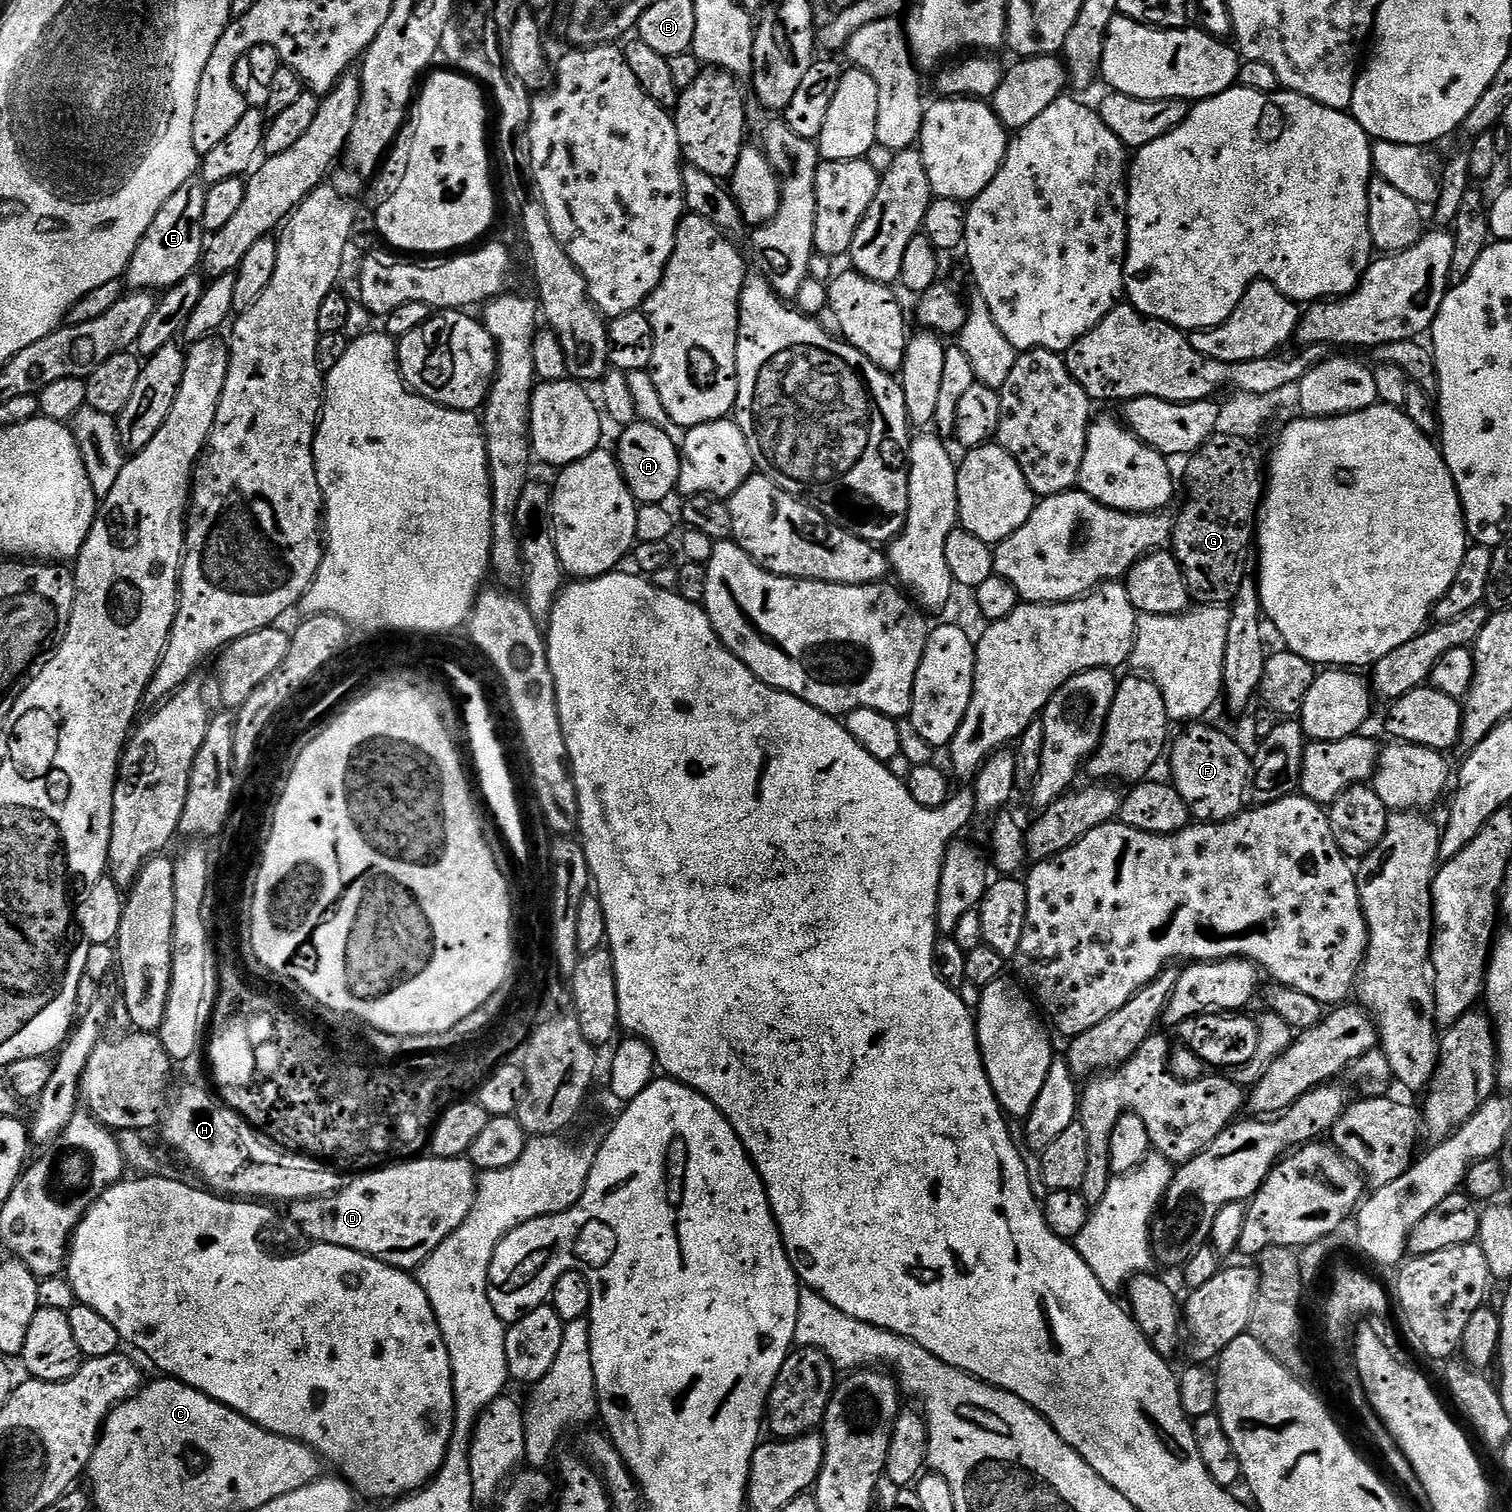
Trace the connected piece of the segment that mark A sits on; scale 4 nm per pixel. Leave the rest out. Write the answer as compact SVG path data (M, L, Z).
M637 420L621 432L616 457L624 480L637 503L661 504L677 489L680 480L679 447L670 440L664 428L650 420Z

